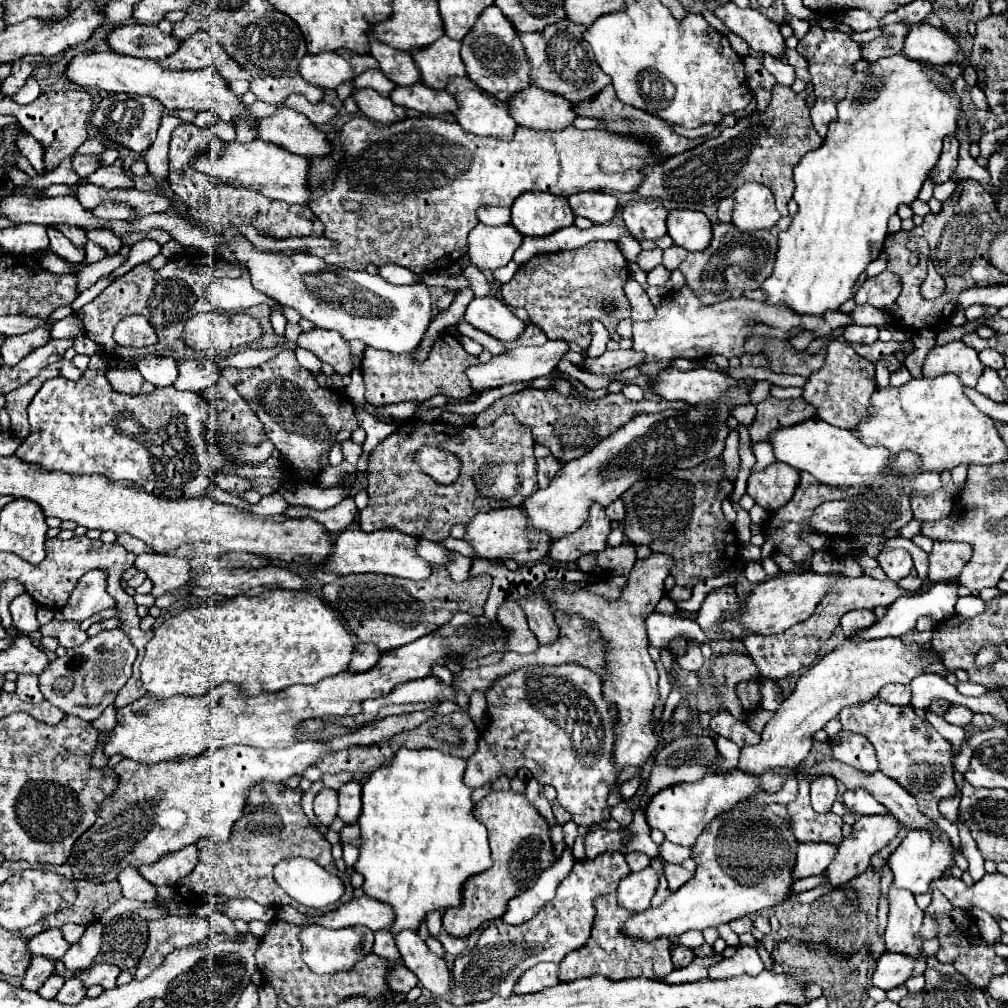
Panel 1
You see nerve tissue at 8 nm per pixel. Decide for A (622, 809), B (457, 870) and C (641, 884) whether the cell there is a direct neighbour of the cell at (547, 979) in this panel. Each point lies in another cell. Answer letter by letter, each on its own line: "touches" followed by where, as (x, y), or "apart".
A: apart
B: apart
C: apart

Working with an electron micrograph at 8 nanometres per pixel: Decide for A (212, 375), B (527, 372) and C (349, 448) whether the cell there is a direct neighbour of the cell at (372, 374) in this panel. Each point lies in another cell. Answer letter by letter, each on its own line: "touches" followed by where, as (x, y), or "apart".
A: apart
B: touches (468, 377)
C: apart

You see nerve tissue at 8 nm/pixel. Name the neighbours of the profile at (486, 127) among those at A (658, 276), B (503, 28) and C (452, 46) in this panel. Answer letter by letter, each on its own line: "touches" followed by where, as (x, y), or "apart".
A: apart
B: touches (483, 90)
C: touches (452, 79)

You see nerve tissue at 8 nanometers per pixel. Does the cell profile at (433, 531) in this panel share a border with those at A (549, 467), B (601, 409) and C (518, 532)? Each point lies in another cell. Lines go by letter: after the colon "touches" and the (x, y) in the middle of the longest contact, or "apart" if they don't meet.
A: touches (537, 474)
B: touches (515, 417)
C: touches (494, 509)

